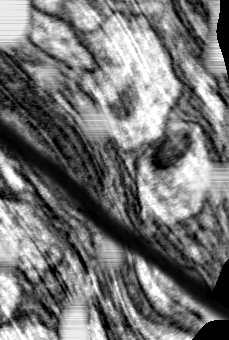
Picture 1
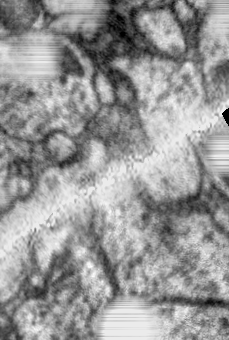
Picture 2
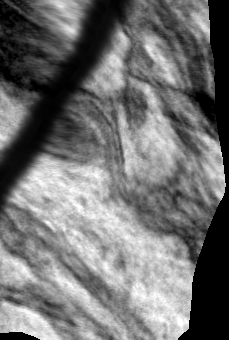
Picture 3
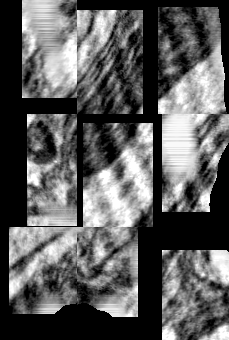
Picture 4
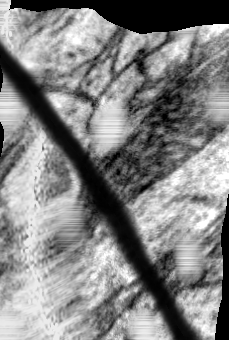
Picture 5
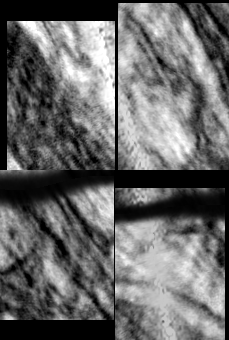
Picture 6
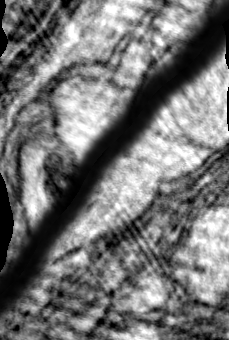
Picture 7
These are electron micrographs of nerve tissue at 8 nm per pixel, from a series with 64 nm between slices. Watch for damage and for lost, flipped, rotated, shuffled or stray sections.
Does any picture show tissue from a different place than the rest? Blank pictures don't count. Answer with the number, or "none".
2

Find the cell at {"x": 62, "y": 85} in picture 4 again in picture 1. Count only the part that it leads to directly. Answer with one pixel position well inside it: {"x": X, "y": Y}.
{"x": 133, "y": 92}

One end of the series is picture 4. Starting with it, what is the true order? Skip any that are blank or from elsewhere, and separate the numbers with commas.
4, 6, 7, 5, 3, 1

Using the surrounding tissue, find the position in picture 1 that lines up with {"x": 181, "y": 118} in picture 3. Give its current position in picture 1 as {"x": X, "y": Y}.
{"x": 223, "y": 154}

